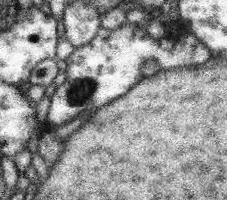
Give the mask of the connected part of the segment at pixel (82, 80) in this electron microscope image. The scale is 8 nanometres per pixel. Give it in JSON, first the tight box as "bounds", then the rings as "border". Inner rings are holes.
{"bounds":[46,22,209,126],"border":[[[128,22],[115,30],[99,28],[90,42],[73,48],[66,59],[66,78],[51,97],[46,126],[62,126],[78,118],[84,110],[96,110],[127,94],[143,78],[140,67],[146,59],[154,59],[158,71],[168,71],[202,64],[209,57],[208,49],[190,34],[182,41],[173,41],[167,35],[152,40],[139,26]]]}

